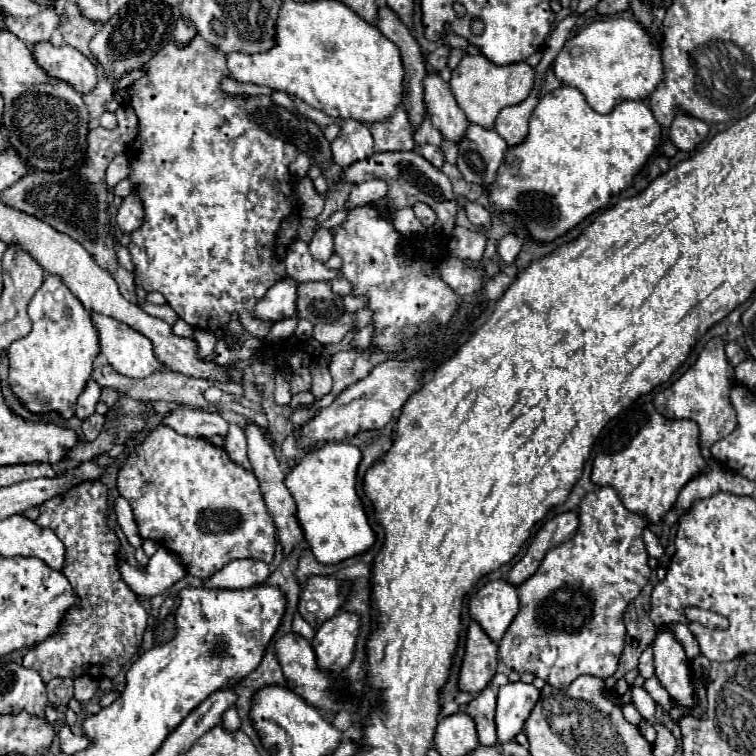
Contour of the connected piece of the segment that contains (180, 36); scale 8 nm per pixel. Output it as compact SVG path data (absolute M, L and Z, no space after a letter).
M179 18L179 20L177 20L177 24L175 24L175 32L173 32L175 42L179 42L179 44L191 42L191 38L193 38L195 34L197 34L197 30L195 30L193 26L189 26L183 18Z

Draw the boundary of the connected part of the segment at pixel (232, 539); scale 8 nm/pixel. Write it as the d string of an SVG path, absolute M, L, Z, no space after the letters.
M169 426L153 428L121 466L117 490L133 508L139 536L143 540L155 540L165 550L177 554L191 576L207 578L235 558L255 558L267 564L273 560L277 528L267 512L259 480L253 472L231 462L223 448L205 438L181 436Z

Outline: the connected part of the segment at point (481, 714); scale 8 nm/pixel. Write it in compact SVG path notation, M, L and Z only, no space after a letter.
M485 688L479 692L479 696L469 702L465 712L475 720L479 742L483 746L497 744L497 728L495 728L495 692L491 688Z

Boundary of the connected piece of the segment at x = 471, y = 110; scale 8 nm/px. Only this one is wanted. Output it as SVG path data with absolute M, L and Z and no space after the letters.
M477 54L477 56L461 58L459 66L453 70L449 86L455 94L457 104L463 108L467 120L491 130L495 126L495 118L499 116L499 112L503 108L517 106L529 96L529 92L533 88L533 78L535 78L535 72L527 62L497 66L497 64L489 62L485 56Z

